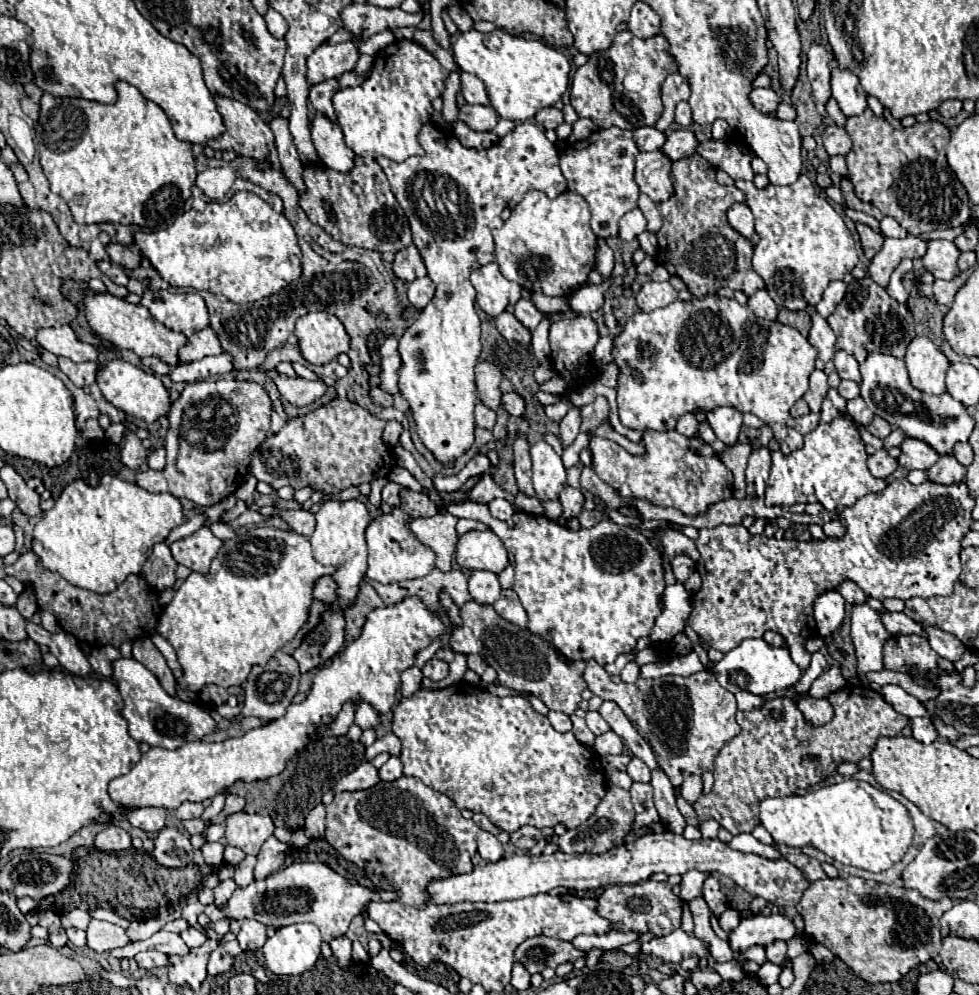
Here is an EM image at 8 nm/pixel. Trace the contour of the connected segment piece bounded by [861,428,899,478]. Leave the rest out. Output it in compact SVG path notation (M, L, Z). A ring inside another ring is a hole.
M861 428L861 434L863 434L863 440L875 448L875 454L867 458L867 466L869 466L869 470L873 472L873 476L877 476L877 478L887 478L887 476L891 476L891 474L899 468L899 464L897 464L895 458L891 458L891 456L887 454L887 450L883 448L883 440L875 438L875 436L869 434L865 428Z

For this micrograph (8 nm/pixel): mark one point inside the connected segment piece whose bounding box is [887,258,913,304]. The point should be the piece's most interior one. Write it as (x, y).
(895, 288)

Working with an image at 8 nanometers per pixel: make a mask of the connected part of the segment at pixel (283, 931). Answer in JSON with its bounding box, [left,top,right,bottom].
[263,924,321,974]

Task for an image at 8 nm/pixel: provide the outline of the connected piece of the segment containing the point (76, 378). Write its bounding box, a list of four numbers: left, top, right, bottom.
[57,358,97,388]

